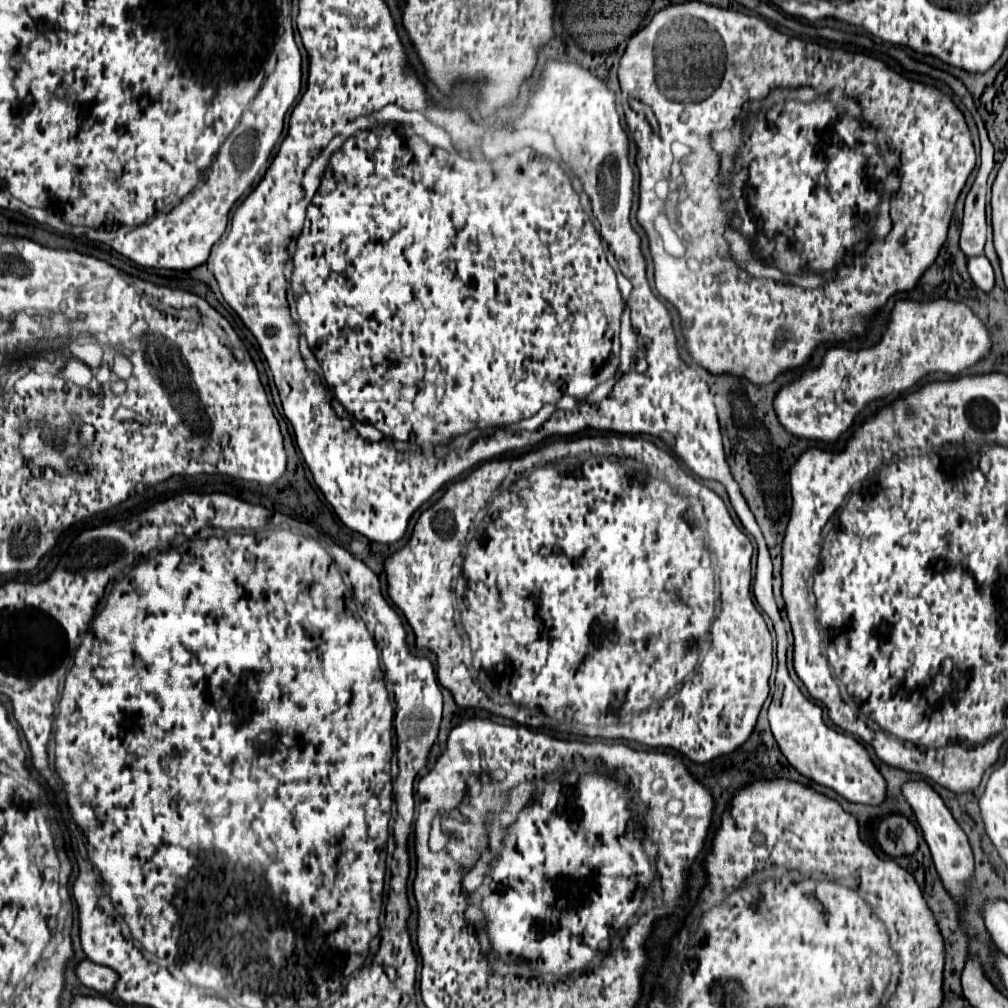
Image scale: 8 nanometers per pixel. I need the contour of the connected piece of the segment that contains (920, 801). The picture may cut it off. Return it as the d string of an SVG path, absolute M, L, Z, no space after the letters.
M907 780L901 784L901 794L915 812L915 818L921 826L923 838L931 850L935 868L937 868L941 880L945 882L945 888L951 892L951 896L955 900L961 900L963 890L965 890L965 882L973 876L973 852L971 852L971 846L967 842L965 832L959 828L959 824L955 822L953 814L949 812L949 808L941 800L941 796L927 782Z

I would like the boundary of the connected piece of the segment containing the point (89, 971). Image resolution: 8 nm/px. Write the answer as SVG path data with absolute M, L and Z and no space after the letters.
M83 960L79 966L77 966L77 976L79 980L99 992L99 994L111 994L115 992L115 984L117 984L117 972L111 970L111 968L105 968L101 964L95 964L91 960Z

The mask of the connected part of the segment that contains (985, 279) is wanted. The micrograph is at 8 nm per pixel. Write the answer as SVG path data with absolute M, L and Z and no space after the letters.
M973 256L969 258L969 274L973 278L973 282L981 288L981 290L991 290L993 284L995 284L995 278L993 278L993 268L989 264L989 260L985 256Z

